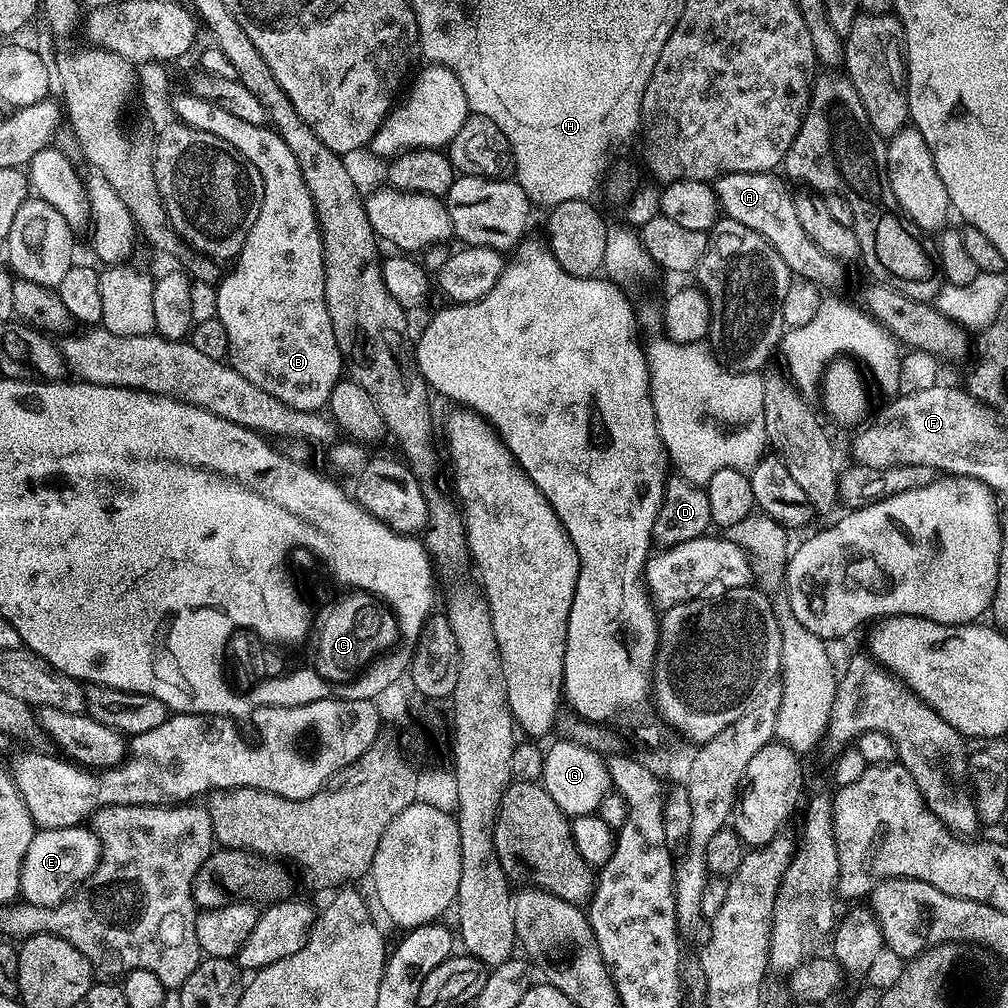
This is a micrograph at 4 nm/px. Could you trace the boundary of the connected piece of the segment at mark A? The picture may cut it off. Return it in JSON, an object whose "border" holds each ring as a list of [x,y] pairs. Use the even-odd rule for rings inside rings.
{"border":[[[731,172],[719,177],[714,184],[716,197],[720,200],[721,213],[734,222],[742,222],[742,226],[750,226],[778,254],[782,254],[782,262],[786,262],[789,273],[811,284],[840,284],[844,280],[845,265],[835,256],[822,250],[802,230],[798,223],[798,214],[794,211],[792,192],[772,172]],[[844,267],[844,268],[843,268]]]}

